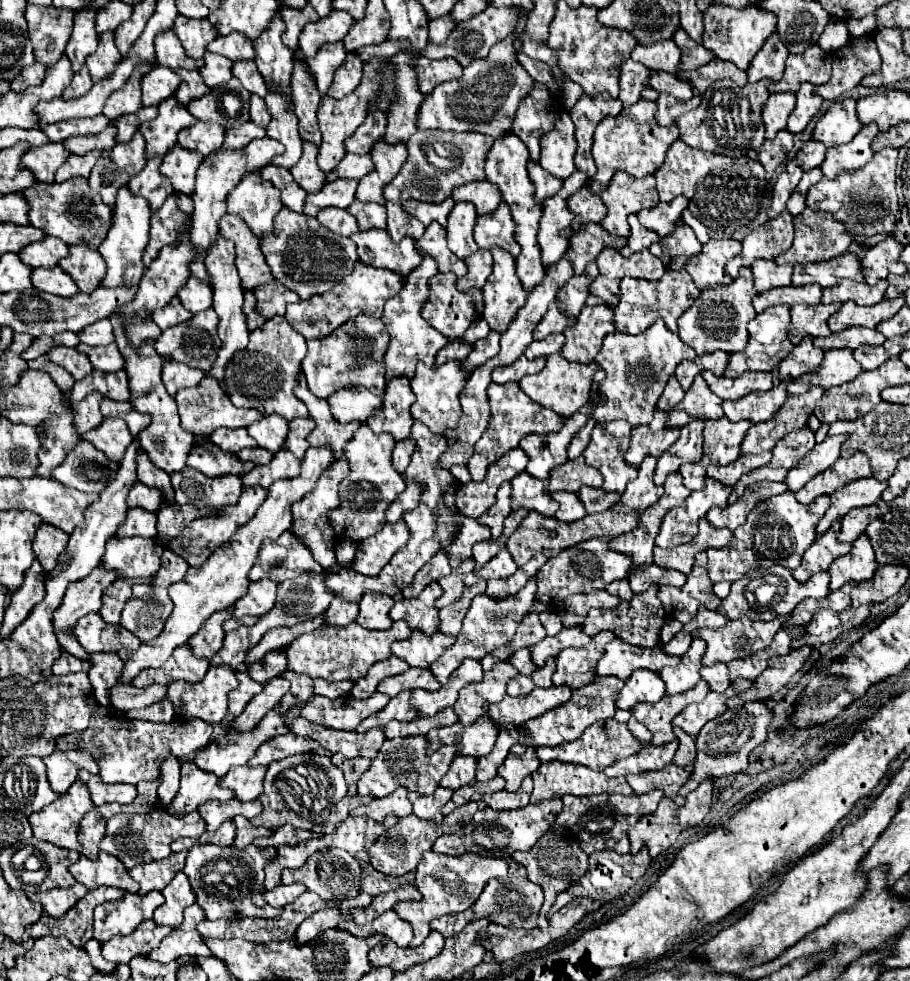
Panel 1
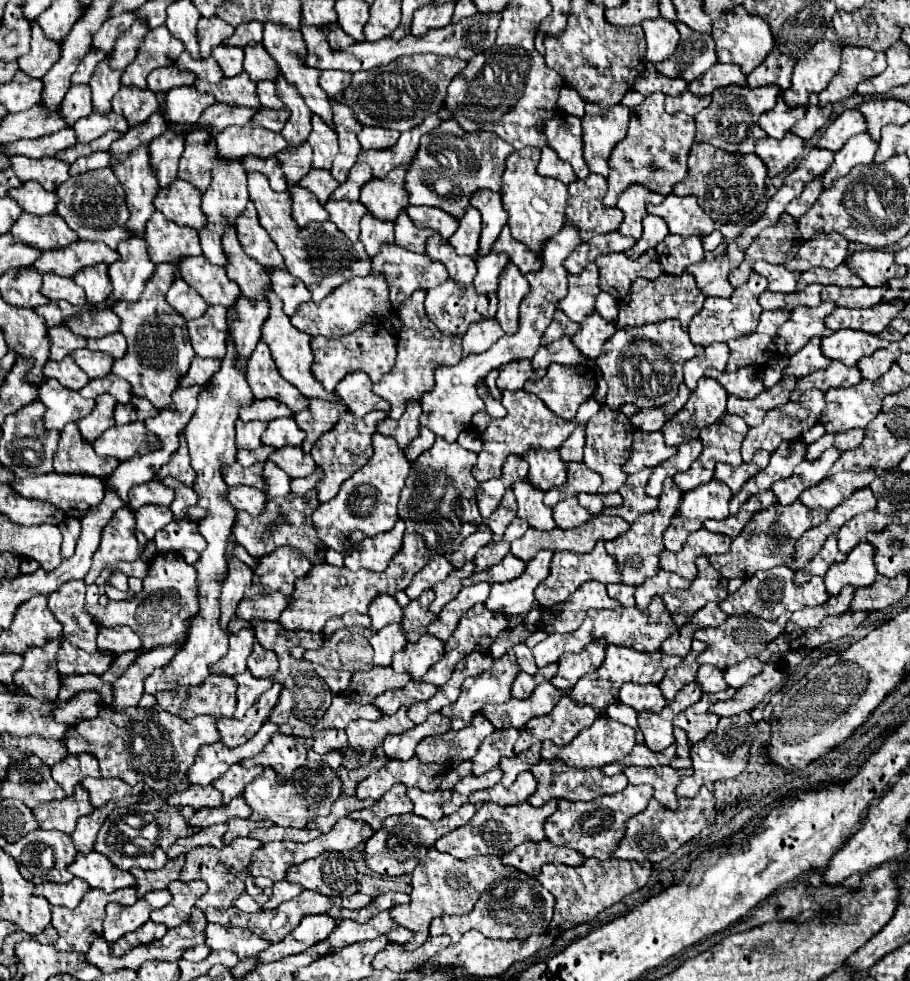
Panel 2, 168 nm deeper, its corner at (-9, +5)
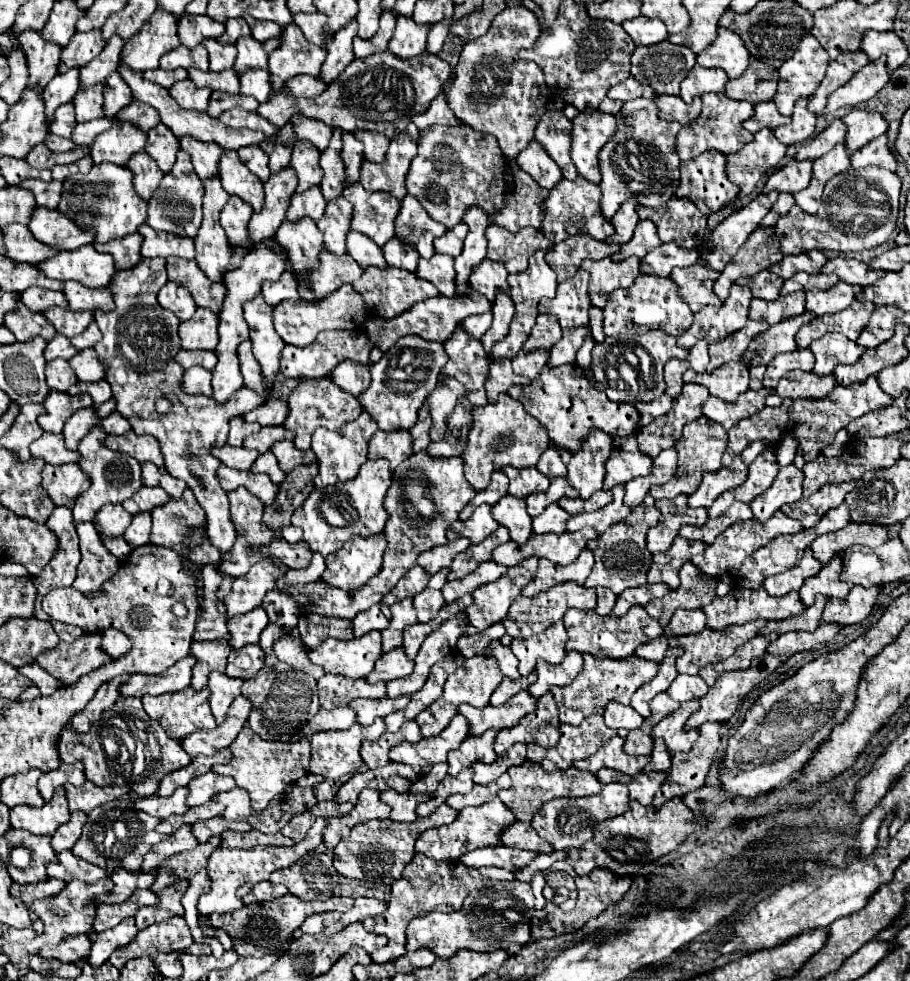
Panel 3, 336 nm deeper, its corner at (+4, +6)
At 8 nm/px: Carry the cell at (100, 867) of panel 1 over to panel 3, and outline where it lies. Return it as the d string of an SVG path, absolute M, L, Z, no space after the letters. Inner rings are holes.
M62 850L58 854L56 864L46 864L46 872L48 872L48 876L60 878L64 882L76 878L76 880L82 880L86 884L92 884L92 882L102 880L102 878L108 876L106 870L102 870L102 868L98 868L98 866L78 858L78 856L74 856L70 850Z

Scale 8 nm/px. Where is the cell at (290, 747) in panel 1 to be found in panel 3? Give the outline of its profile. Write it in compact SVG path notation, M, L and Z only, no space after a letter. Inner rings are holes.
M248 726L240 730L236 740L230 744L232 758L224 766L212 766L212 772L222 776L232 776L236 780L236 786L246 790L250 794L252 808L256 812L262 812L272 798L282 794L282 790L296 782L298 778L308 774L310 764L310 742L306 738L290 744L290 742L266 742L260 740L258 734L254 734Z

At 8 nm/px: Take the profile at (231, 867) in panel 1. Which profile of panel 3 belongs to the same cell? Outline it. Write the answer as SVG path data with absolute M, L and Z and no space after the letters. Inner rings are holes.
M200 848L186 850L180 854L174 854L166 858L160 868L156 870L156 880L154 886L150 888L152 892L160 892L162 888L178 882L178 880L188 880L190 888L182 898L182 906L186 910L184 918L188 922L192 937L195 942L210 945L212 954L220 958L224 954L222 944L216 938L206 938L198 927L199 912L196 908L200 894L210 890L210 878L206 874L206 862L208 862L208 852L202 852Z

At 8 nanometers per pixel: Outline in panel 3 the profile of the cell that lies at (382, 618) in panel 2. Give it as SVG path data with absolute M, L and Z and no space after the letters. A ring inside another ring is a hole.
M372 606L370 610L364 610L360 612L354 620L352 620L352 626L354 626L354 636L364 636L372 630L384 630L388 626L388 620L384 618L384 614L380 612L380 606Z

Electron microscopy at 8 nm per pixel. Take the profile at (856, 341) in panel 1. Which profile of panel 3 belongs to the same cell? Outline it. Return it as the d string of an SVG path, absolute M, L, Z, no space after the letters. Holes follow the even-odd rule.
M826 334L814 340L810 350L816 356L816 366L812 370L816 376L830 374L838 364L854 364L866 352L862 346L844 338L842 334Z

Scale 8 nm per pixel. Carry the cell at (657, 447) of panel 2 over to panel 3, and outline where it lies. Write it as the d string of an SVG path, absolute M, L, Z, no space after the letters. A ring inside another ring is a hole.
M636 436L616 438L612 454L606 460L606 478L602 490L612 490L618 484L626 484L632 478L648 476L652 470L652 458L642 454L636 444Z

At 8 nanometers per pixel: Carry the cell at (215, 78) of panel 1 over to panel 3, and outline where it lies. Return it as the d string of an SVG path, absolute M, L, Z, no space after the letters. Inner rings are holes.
M208 38L202 44L210 54L210 70L212 72L222 72L222 70L228 70L234 66L234 58L236 58L234 44L220 44L214 38Z

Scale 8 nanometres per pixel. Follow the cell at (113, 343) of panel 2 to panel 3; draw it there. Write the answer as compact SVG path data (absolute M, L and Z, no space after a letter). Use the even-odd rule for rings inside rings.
M92 320L92 322L90 322L90 326L86 328L86 332L82 332L80 336L74 336L70 342L72 342L72 346L74 346L74 348L84 350L84 348L92 348L100 338L102 338L102 332L98 330L96 322Z

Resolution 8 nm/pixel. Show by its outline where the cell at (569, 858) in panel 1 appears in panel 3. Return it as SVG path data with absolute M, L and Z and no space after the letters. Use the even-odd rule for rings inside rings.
M494 846L494 848L484 848L484 850L472 850L466 852L458 862L462 862L466 868L480 868L480 866L496 866L504 868L508 872L518 872L524 868L536 852L530 850L518 850L518 848L506 848L506 846Z

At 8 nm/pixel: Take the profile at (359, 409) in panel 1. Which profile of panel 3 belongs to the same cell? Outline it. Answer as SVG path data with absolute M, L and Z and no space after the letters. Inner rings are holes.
M340 362L332 372L334 384L346 390L352 396L360 396L362 390L370 384L370 368L368 366L354 366L354 362Z

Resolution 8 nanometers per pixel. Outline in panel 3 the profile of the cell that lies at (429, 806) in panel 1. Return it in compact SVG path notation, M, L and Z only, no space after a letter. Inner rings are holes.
M386 790L386 792L380 792L380 800L384 804L390 806L390 820L394 822L414 822L418 816L416 816L416 796L406 792L406 794L398 794L396 790Z

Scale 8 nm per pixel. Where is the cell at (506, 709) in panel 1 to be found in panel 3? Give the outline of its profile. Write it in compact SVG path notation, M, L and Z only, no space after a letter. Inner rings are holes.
M526 690L518 692L514 698L510 698L502 706L486 706L486 708L474 708L474 706L458 706L458 714L470 722L470 736L480 736L486 730L502 730L512 728L518 724L518 720L532 712L536 708L536 698L530 696Z

